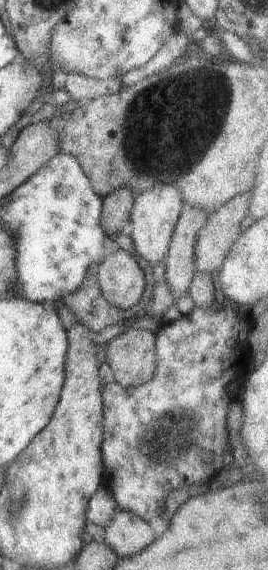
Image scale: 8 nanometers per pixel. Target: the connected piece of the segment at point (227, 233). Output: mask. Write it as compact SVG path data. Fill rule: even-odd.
M248 194L230 199L210 214L204 228L197 234L195 263L198 271L216 274L230 247L242 232L240 223L249 214Z

